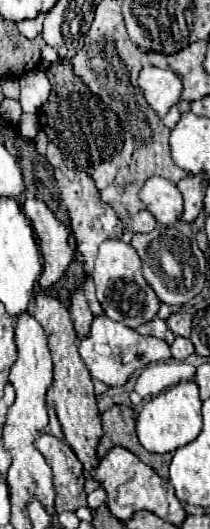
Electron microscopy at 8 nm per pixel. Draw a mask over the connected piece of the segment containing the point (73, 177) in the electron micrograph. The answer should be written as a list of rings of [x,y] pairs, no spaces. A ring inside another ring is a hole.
[[[48,143],[48,151],[46,151],[46,159],[48,163],[54,167],[54,179],[58,183],[58,189],[60,189],[60,197],[70,213],[70,227],[72,227],[72,233],[78,241],[78,251],[82,255],[82,261],[84,261],[84,271],[86,273],[92,273],[94,269],[94,259],[98,255],[98,247],[100,243],[104,243],[106,239],[116,239],[116,237],[122,237],[122,225],[120,225],[120,219],[116,215],[116,211],[104,203],[100,199],[100,193],[98,193],[98,187],[94,183],[94,179],[82,171],[82,169],[74,169],[74,167],[68,167],[62,159],[62,153],[60,149],[54,145],[54,143]]]

